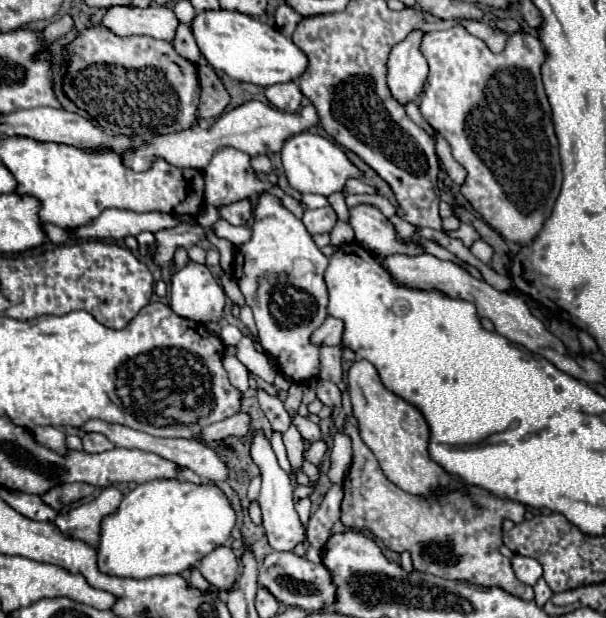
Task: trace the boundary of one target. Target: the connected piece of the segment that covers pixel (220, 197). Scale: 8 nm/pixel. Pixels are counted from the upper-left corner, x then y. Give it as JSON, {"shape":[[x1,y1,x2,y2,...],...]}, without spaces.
{"shape":[[222,148,216,152,202,176,206,184,204,202,212,206,232,204,264,190,264,184,254,176,250,156,236,148]]}

